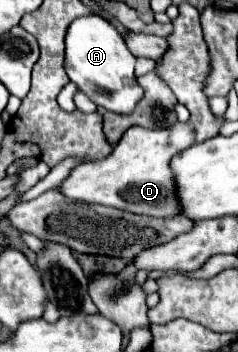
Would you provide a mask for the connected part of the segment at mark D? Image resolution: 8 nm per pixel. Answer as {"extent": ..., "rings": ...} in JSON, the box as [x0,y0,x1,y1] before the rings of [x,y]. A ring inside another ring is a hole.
{"extent":[58,122,194,218],"rings":[[[178,122],[174,124],[174,128],[166,130],[148,130],[134,126],[122,136],[122,140],[116,144],[114,152],[108,158],[96,162],[82,162],[76,168],[72,168],[68,178],[62,180],[62,184],[58,186],[58,190],[72,202],[102,204],[158,218],[176,216],[180,214],[180,208],[168,164],[176,152],[192,144],[194,130],[188,122]]]}

